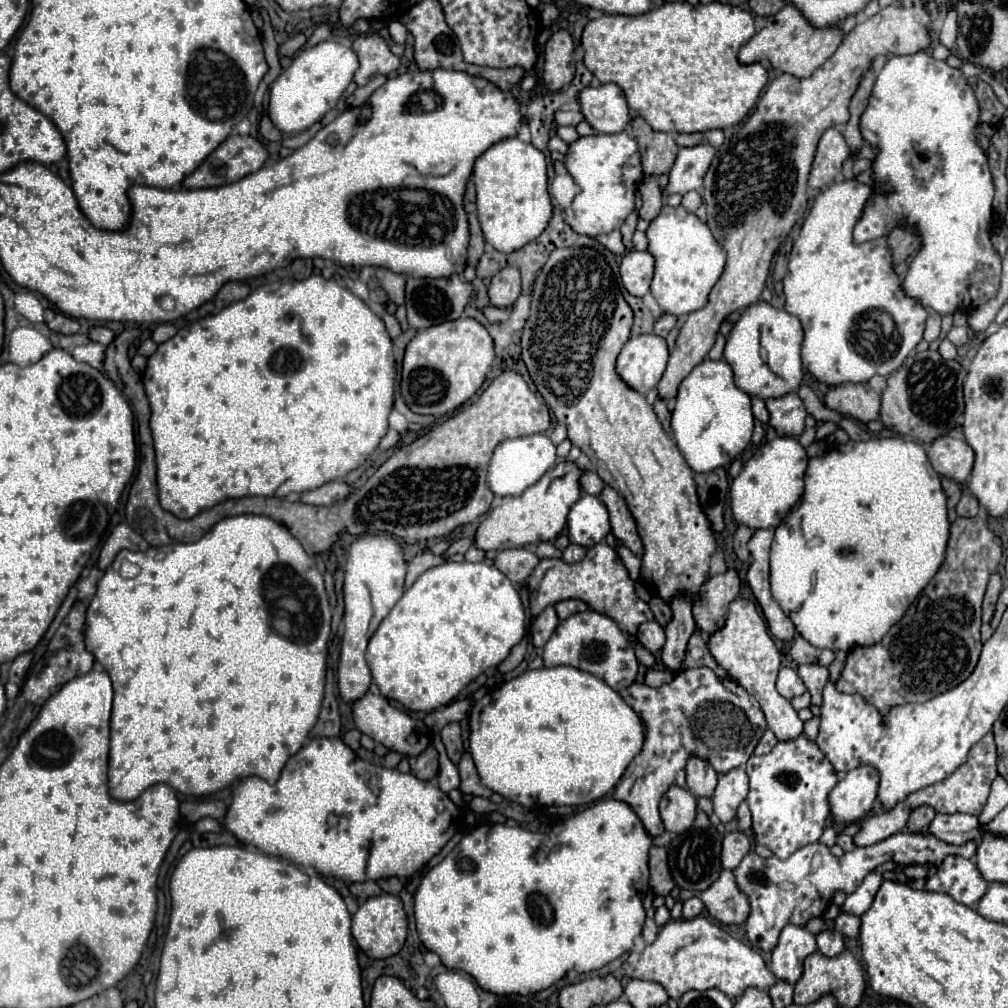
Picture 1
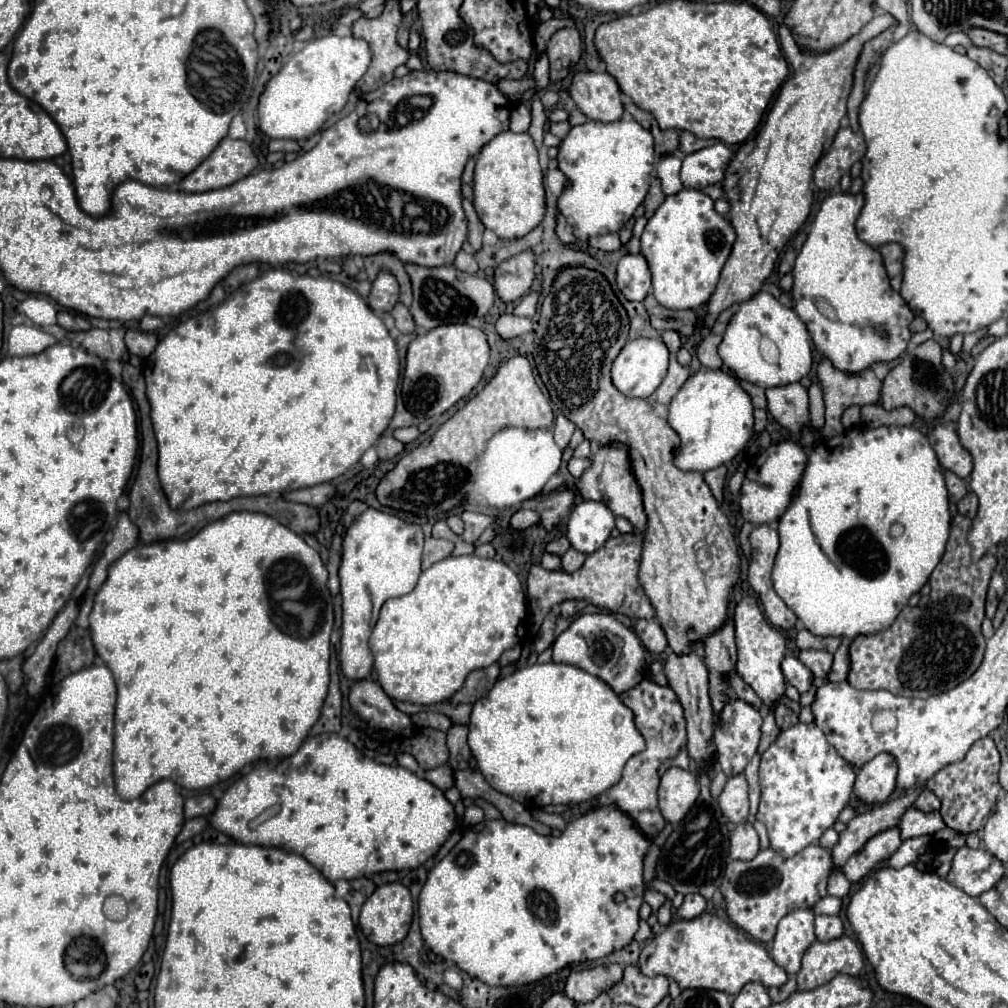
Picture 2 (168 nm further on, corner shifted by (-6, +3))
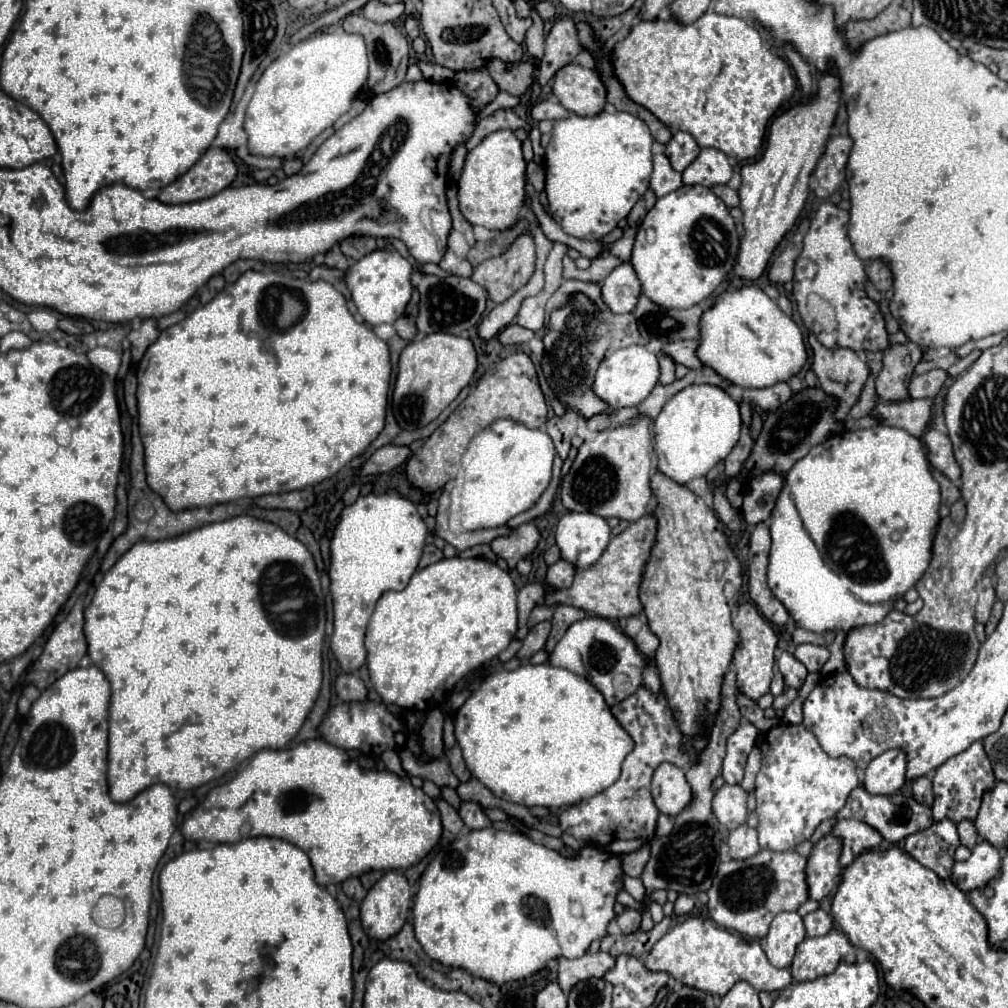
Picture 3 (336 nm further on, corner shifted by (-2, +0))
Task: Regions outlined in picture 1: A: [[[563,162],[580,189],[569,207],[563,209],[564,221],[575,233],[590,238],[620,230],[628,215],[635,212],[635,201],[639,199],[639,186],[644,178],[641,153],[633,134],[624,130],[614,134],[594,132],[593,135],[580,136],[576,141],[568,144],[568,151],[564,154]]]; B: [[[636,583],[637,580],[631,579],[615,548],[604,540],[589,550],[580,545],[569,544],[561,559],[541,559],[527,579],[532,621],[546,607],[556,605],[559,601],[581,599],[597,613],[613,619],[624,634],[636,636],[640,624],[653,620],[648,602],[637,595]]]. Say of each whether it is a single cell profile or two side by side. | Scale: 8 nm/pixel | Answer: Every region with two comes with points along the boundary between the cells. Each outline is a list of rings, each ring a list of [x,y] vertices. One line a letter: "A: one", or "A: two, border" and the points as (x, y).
A: one
B: two, border (587, 550), (578, 561), (569, 563), (561, 560)

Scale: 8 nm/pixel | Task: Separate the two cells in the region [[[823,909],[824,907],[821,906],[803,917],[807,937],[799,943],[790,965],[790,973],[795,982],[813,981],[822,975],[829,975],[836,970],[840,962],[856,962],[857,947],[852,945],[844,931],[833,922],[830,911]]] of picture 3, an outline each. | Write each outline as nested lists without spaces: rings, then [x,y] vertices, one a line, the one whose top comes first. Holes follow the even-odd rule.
[[[821,906],[819,909],[807,913],[806,916],[803,917],[807,937],[826,935],[826,933],[836,925],[835,922],[833,922],[830,911],[828,911],[828,909],[823,911],[823,909],[824,907]]]
[[[836,925],[826,935],[806,937],[791,961],[792,978],[795,982],[813,981],[834,972],[840,962],[855,963],[856,948]]]

